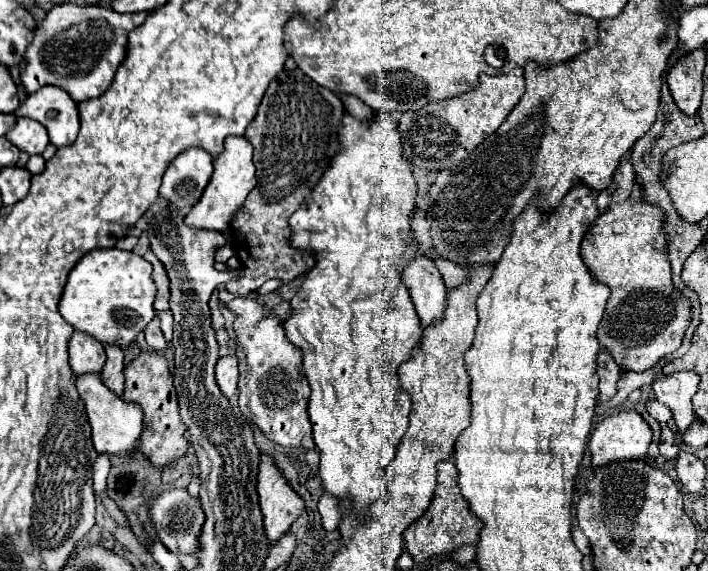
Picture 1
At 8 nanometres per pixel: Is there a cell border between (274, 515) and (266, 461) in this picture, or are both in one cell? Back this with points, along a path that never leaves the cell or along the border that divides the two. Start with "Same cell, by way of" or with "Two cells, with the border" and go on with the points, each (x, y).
Same cell, by way of (276, 509), (271, 493)

